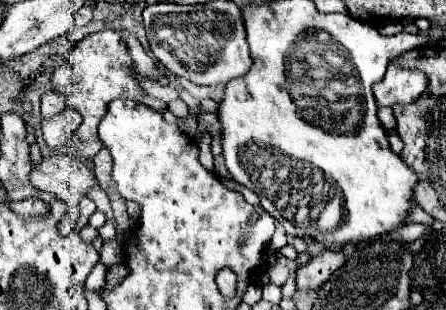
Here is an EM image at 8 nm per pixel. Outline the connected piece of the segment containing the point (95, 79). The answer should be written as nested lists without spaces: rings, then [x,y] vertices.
[[[103,30],[103,32],[85,36],[81,42],[77,42],[73,46],[73,50],[69,54],[69,62],[73,68],[73,74],[71,74],[71,82],[67,88],[67,106],[79,110],[79,114],[83,116],[81,126],[73,132],[71,146],[77,150],[79,156],[93,158],[103,148],[99,134],[97,134],[97,126],[99,126],[101,118],[105,116],[109,102],[115,98],[141,100],[143,90],[131,76],[129,66],[133,66],[133,60],[125,48],[125,42],[121,40],[121,32]]]

